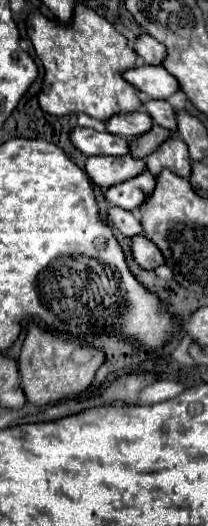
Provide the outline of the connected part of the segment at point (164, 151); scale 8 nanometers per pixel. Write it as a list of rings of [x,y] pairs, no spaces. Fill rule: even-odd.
[[[170,137],[166,143],[162,143],[158,151],[146,157],[146,165],[154,177],[158,177],[162,169],[170,169],[176,175],[190,179],[192,161],[188,157],[188,147],[180,137]]]

